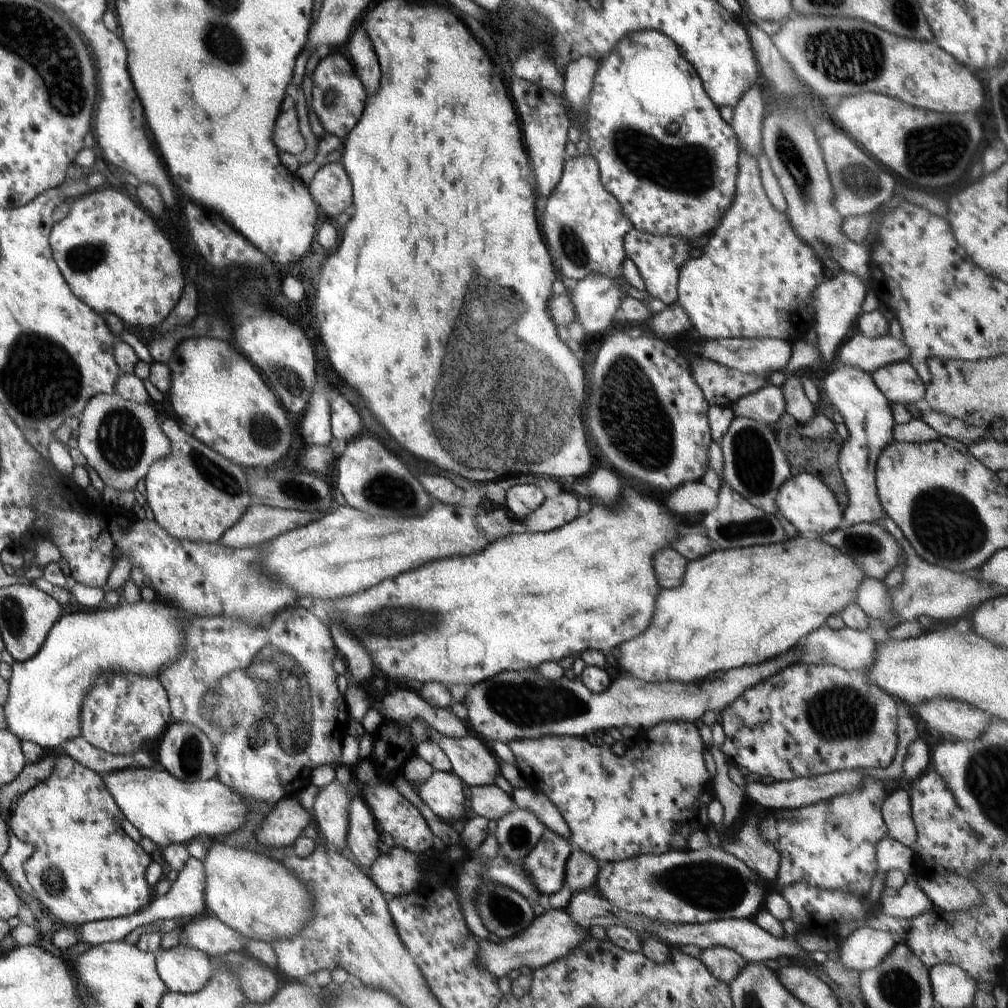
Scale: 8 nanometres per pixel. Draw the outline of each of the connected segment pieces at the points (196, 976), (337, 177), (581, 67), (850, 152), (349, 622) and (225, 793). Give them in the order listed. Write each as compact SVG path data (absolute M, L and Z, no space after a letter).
M177 946L158 950L155 965L168 991L197 993L213 973L209 955L194 947Z
M340 162L323 165L307 186L314 202L328 218L344 212L354 198L350 177Z
M580 57L565 66L563 94L569 107L578 110L592 90L592 81L599 63L594 57Z
M837 128L836 134L819 139L819 145L833 186L833 205L843 219L874 213L895 196L896 182L892 174L888 174L881 163L868 155L846 132Z
M622 484L621 499L617 502L617 505L607 507L602 503L592 501L591 509L586 514L579 515L577 519L566 523L558 530L547 533L510 533L488 543L484 550L478 553L427 562L416 570L379 582L372 588L355 595L339 599L301 597L298 604L315 614L328 628L331 627L332 623L340 621L343 624L343 629L346 629L355 637L357 636L357 639L372 657L378 673L382 673L387 680L399 676L399 678L410 678L410 680L416 680L416 682L422 682L422 684L438 681L446 686L475 685L504 671L538 670L542 662L559 663L563 658L577 657L581 652L588 649L599 650L605 655L611 652L615 653L622 643L641 635L651 623L656 606L655 602L662 590L656 578L653 558L656 553L670 547L675 540L679 539L678 523L678 518L667 509L665 502L656 502L654 498L644 496L644 494L636 492L634 488L624 488Z
M164 768L126 769L103 776L104 784L116 801L121 814L160 848L170 844L186 845L196 836L227 836L237 833L247 822L249 810L241 794L218 778L184 782Z

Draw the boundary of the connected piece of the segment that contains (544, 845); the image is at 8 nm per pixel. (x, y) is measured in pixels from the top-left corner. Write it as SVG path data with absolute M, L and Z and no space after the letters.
M546 829L536 846L522 860L529 882L540 895L550 896L565 886L565 862L572 848L570 839L560 838Z

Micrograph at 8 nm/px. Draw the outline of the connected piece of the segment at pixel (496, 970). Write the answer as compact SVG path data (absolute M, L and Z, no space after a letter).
M552 908L539 917L535 917L527 928L521 930L516 936L507 938L500 943L474 936L477 941L477 962L481 963L481 966L490 971L490 974L493 974L497 979L501 976L508 976L509 972L518 970L522 966L526 966L531 970L539 969L560 957L564 957L575 946L581 945L581 942L585 941L588 932L589 930L579 927L573 921L566 908Z

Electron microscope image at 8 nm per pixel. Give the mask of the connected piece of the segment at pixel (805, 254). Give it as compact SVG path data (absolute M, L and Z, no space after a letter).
M739 149L736 192L732 206L713 230L712 238L700 242L702 256L683 264L677 284L676 307L682 319L689 318L692 328L708 339L775 339L796 342L815 325L812 291L827 278L820 259L793 231L784 212L777 211L765 193L757 160Z

